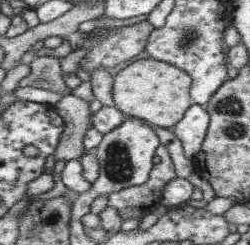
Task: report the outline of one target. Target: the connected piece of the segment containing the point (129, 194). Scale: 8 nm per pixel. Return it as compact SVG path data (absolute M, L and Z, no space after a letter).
M161 146L156 148L160 162L154 164L150 177L142 185L119 189L108 195L107 205L118 209L122 220L140 219L156 211L162 203L162 189L170 179L177 177L173 161L168 149Z

